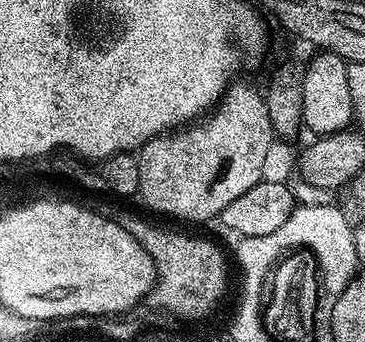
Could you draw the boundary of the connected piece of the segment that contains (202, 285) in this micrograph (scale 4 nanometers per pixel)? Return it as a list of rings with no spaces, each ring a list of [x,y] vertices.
[[[115,213],[113,220],[140,243],[154,262],[154,286],[148,302],[155,311],[167,310],[178,318],[202,318],[213,312],[226,290],[226,258],[216,243],[194,234],[177,234],[174,230],[146,226],[144,219],[133,218],[130,214]]]

